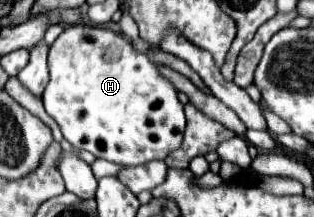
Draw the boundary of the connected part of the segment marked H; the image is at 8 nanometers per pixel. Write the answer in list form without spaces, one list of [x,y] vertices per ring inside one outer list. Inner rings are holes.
[[[71,25],[71,27],[65,27],[63,33],[55,39],[55,43],[49,47],[49,77],[51,79],[49,79],[49,83],[45,87],[45,93],[43,93],[45,111],[59,123],[63,137],[77,151],[85,149],[85,151],[93,153],[95,157],[113,161],[117,165],[143,165],[143,163],[153,161],[153,159],[165,159],[171,151],[179,149],[179,145],[183,141],[183,131],[185,131],[185,113],[183,113],[181,101],[177,99],[177,89],[157,71],[155,63],[151,63],[143,53],[137,53],[119,33],[113,33],[109,29],[101,29],[101,27],[89,27],[89,25]]]

